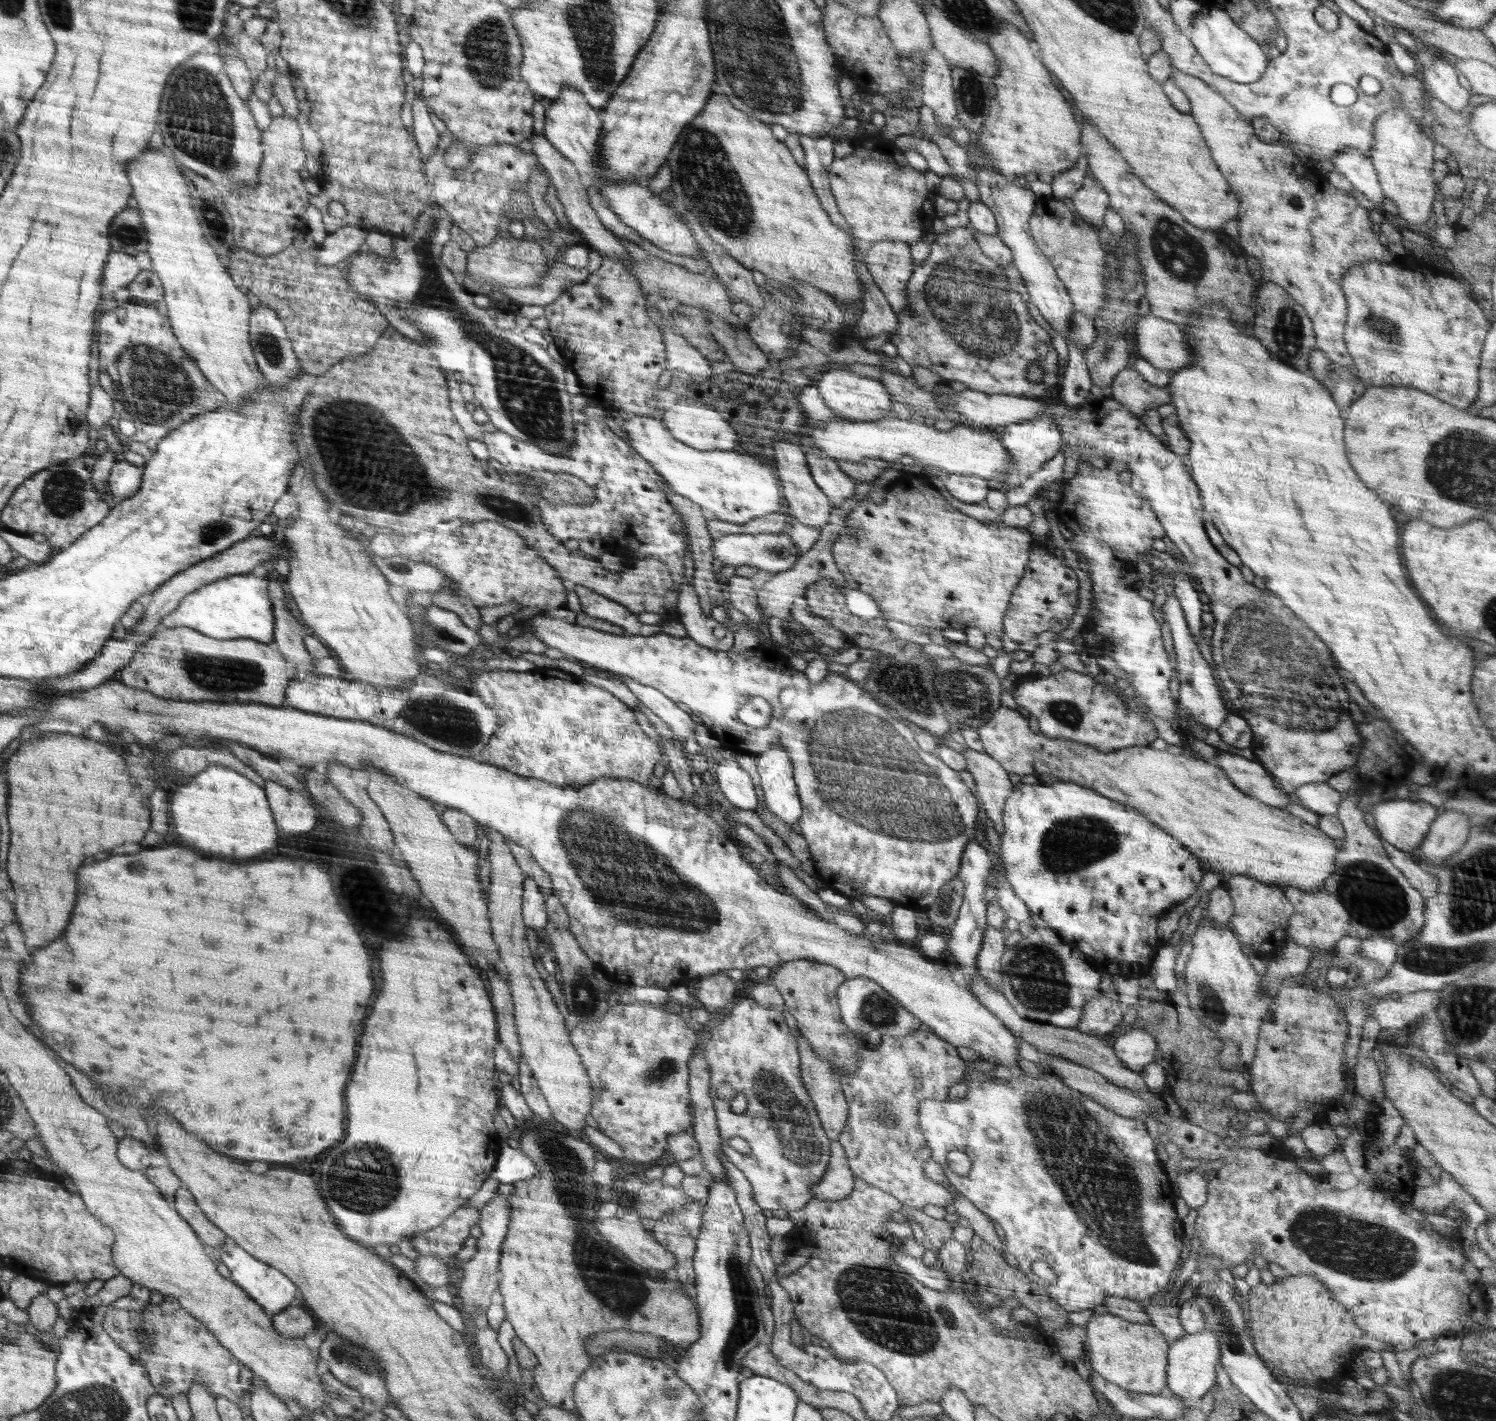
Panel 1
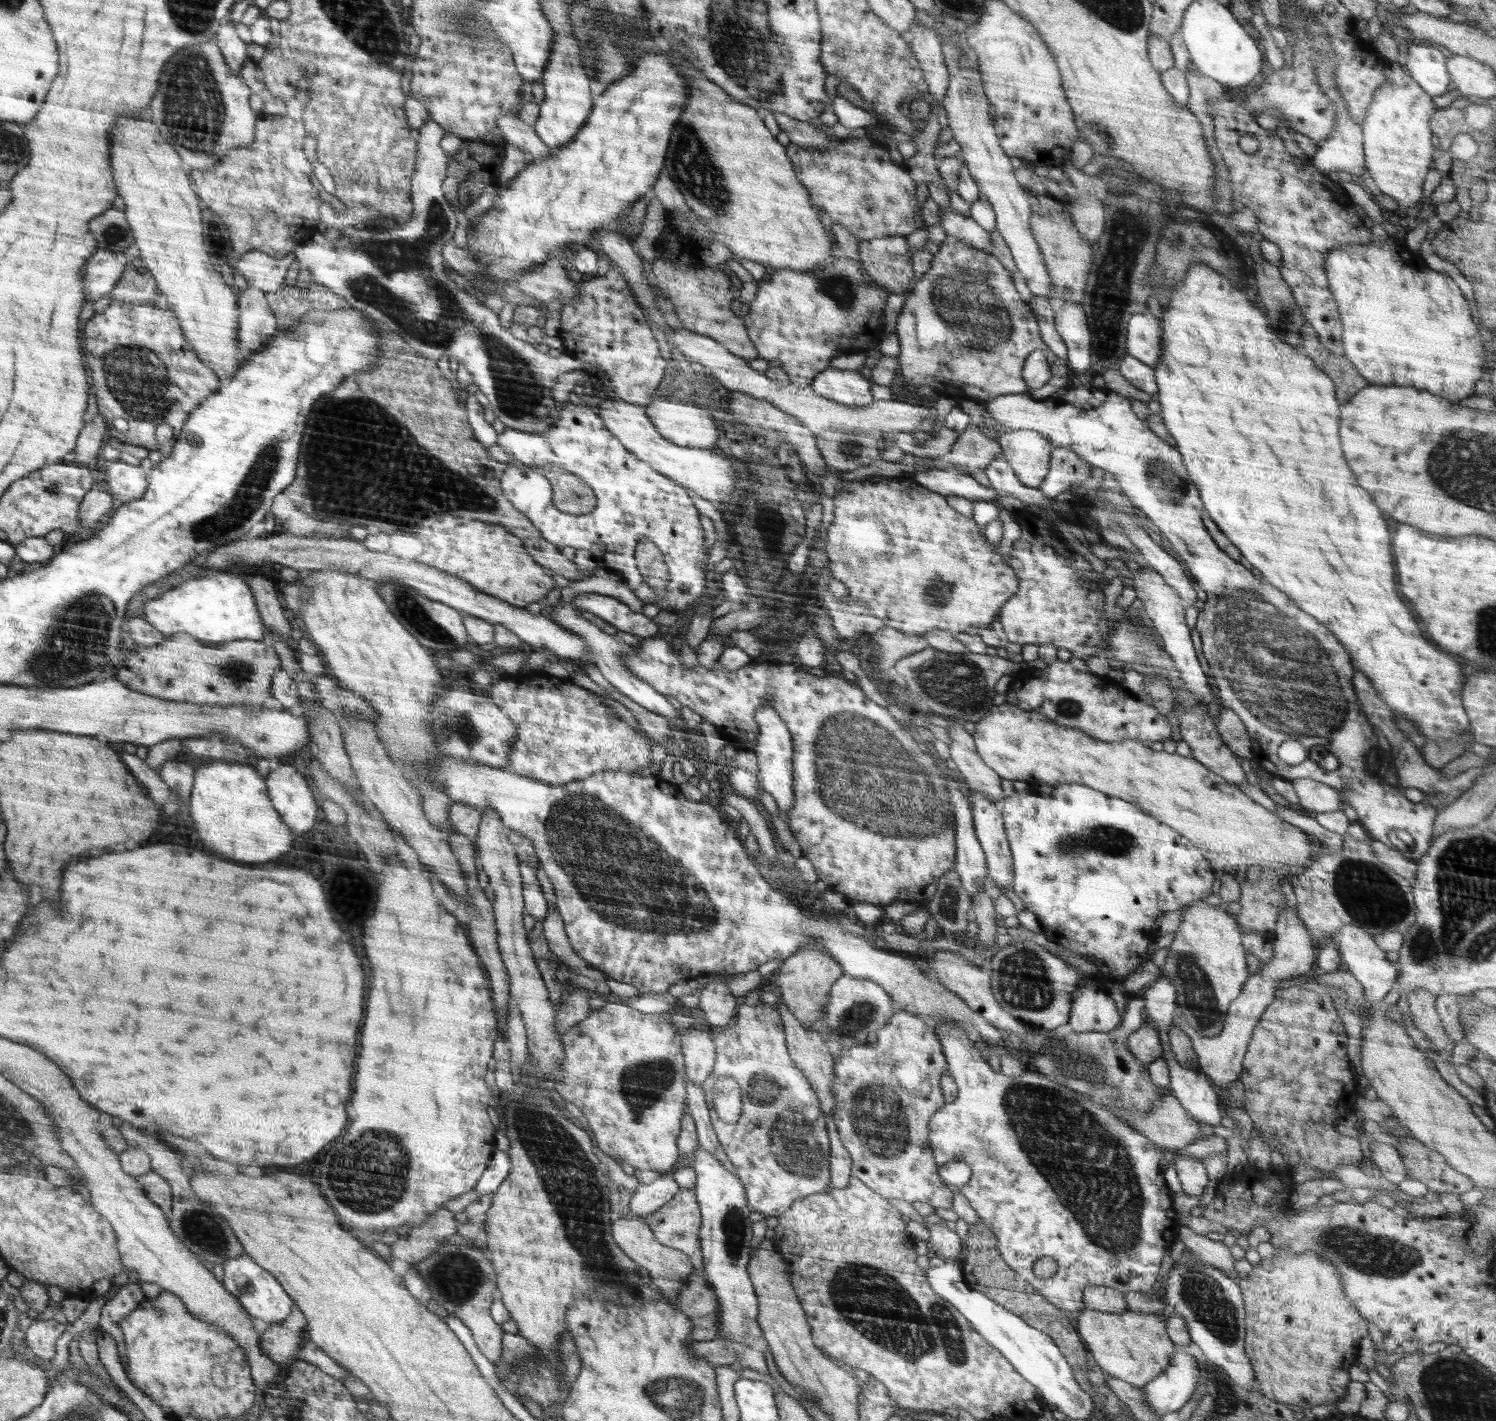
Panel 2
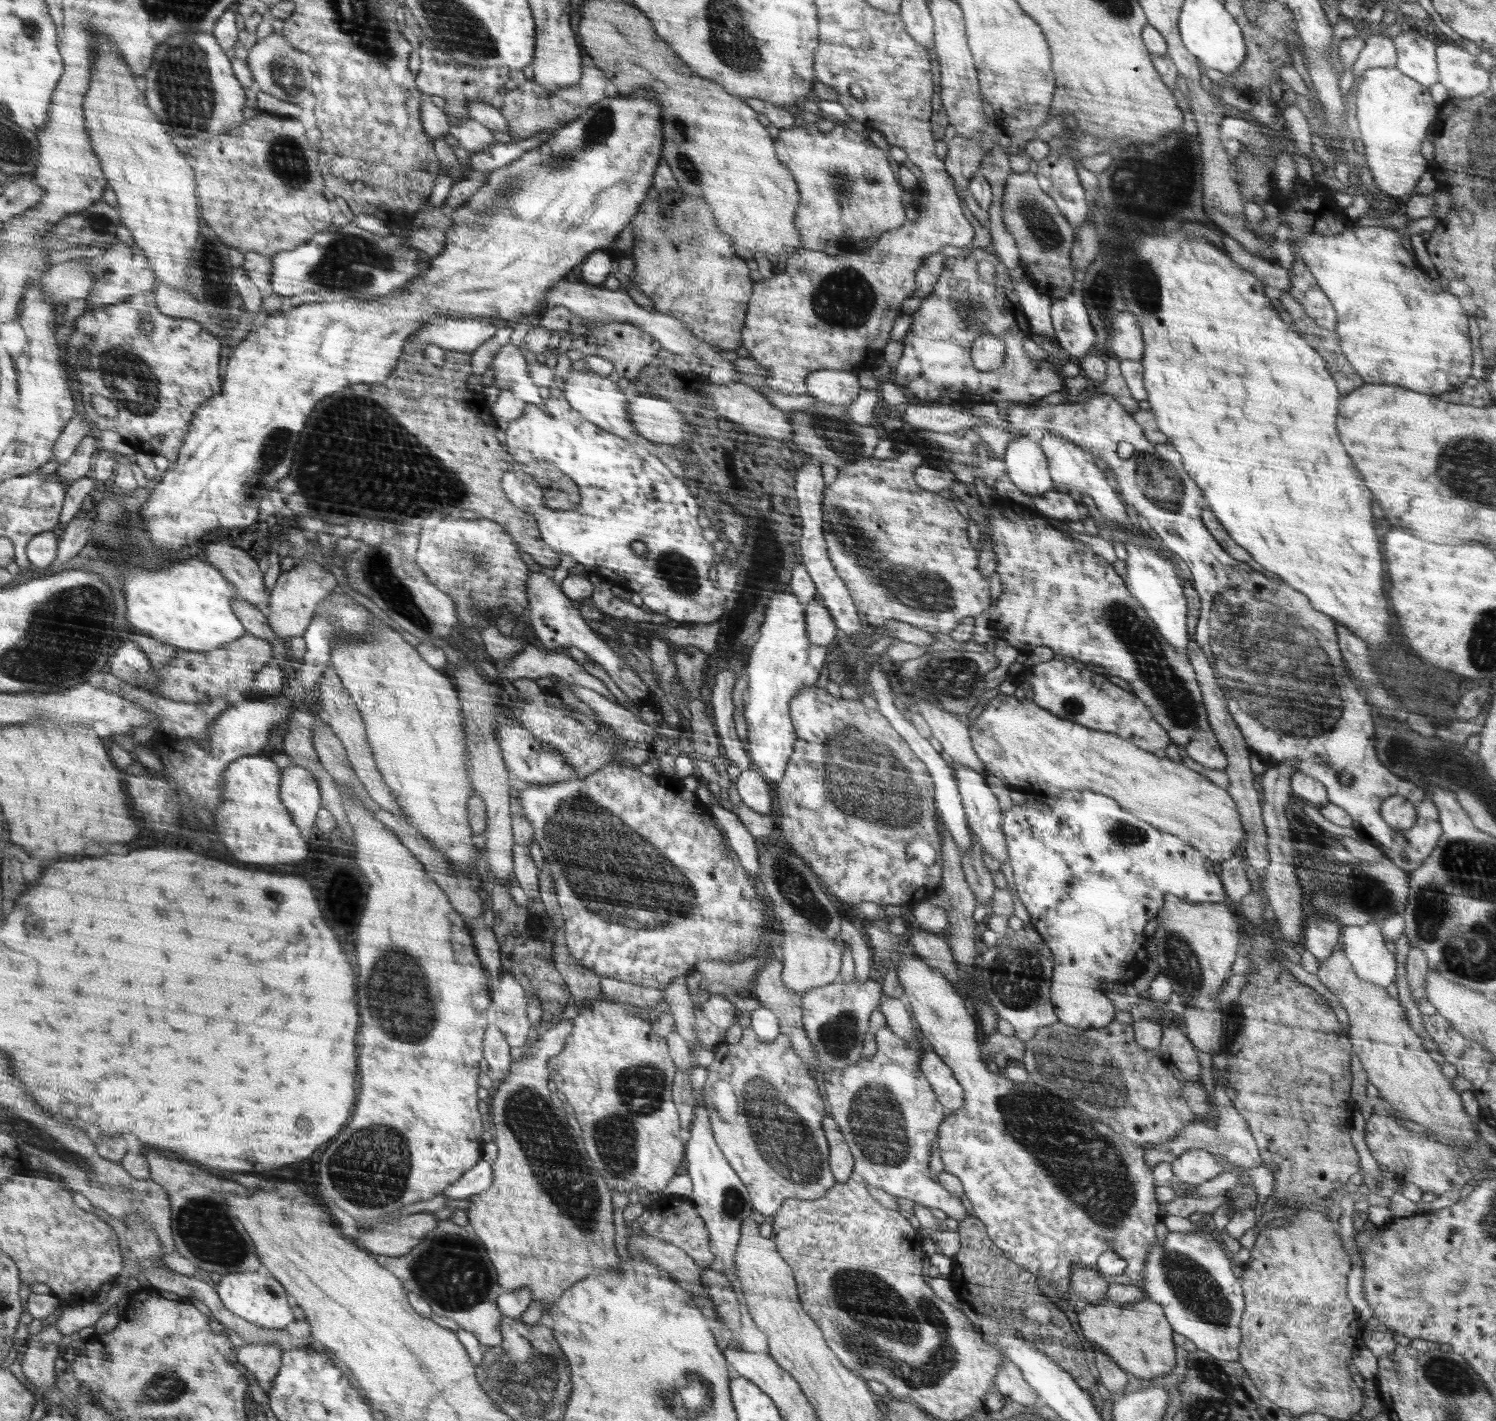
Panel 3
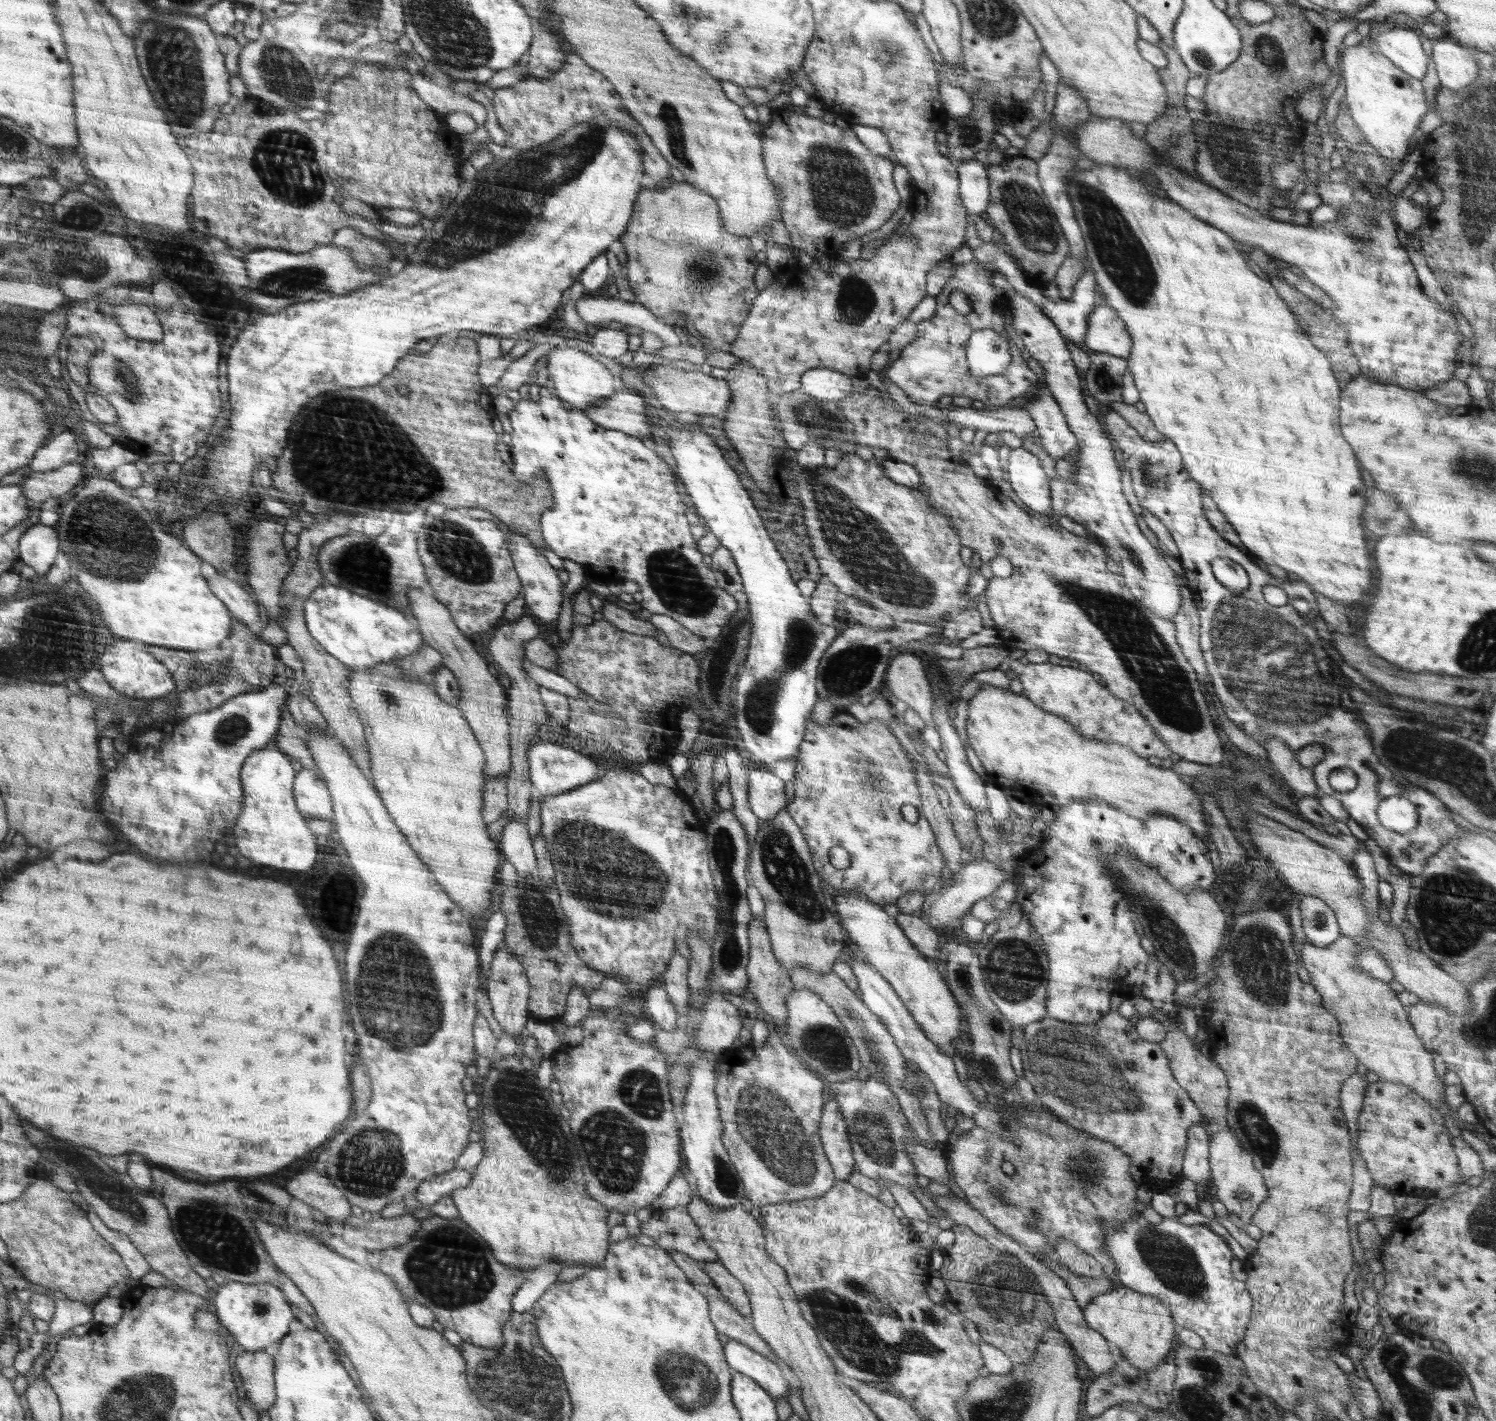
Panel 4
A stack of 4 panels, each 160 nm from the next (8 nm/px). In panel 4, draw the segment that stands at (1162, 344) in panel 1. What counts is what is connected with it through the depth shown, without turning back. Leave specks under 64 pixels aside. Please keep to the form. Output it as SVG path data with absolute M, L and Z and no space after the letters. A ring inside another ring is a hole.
M1096 304L1088 317L1083 349L1112 354L1126 360L1132 352L1132 339L1113 308Z

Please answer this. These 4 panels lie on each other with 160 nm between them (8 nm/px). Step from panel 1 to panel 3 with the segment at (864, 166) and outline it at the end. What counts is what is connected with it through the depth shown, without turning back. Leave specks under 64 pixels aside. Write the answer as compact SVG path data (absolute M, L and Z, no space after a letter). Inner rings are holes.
M799 121L792 128L780 129L776 140L777 156L790 164L789 171L799 187L801 200L794 223L804 248L820 251L824 242L836 239L840 248L849 252L854 241L878 237L886 230L904 226L902 188L896 182L886 152L870 142L867 130L853 131L836 123L829 132L822 132L817 123Z

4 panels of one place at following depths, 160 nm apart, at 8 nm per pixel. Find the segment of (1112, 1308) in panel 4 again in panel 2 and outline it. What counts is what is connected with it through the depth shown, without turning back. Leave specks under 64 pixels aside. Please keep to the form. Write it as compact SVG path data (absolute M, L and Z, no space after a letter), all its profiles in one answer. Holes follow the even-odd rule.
M1167 1306L1162 1316L1126 1312L1099 1312L1083 1310L1078 1318L1079 1336L1085 1342L1101 1371L1115 1379L1137 1387L1149 1384L1163 1374L1170 1365L1170 1357L1175 1352L1174 1344L1166 1331L1167 1321L1174 1315L1172 1307Z

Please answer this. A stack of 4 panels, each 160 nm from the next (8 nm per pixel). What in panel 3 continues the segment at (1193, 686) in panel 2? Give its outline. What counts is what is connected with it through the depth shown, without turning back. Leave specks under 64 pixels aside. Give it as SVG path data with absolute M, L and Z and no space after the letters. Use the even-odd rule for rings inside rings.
M1123 539L1123 543L1128 554L1125 560L1127 572L1123 579L1126 588L1148 613L1158 633L1162 634L1171 648L1179 652L1180 655L1187 656L1189 634L1186 628L1186 612L1188 610L1186 609L1186 597L1182 592L1183 586L1177 577L1177 570L1175 570L1176 565L1171 563L1162 553L1159 553L1159 550L1153 551L1125 539Z

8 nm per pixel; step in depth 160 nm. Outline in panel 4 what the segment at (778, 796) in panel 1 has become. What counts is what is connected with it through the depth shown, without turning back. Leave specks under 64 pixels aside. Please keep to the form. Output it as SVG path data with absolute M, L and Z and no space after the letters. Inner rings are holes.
M682 424L678 428L668 426L668 440L670 452L676 460L678 479L684 484L692 500L693 511L701 518L707 532L712 532L720 544L731 552L737 564L745 592L744 599L752 619L747 659L733 693L734 705L737 708L736 728L742 736L744 752L754 761L767 765L777 760L791 759L794 754L798 754L806 730L806 718L811 715L812 706L818 702L817 668L825 656L825 651L833 644L832 640L838 636L834 630L835 623L828 626L822 624L814 614L810 600L802 596L785 559L769 536L760 511L753 504L748 490L741 484L738 474L730 468L718 446L712 442L712 438L703 429L698 430L696 424Z

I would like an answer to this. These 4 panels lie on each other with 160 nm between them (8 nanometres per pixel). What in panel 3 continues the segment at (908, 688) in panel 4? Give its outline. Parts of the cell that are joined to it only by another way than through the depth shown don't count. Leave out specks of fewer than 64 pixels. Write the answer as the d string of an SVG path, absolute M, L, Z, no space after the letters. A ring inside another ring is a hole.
M925 699L916 701L920 713L931 728L931 736L937 738L943 751L949 754L954 763L958 763L988 777L984 763L972 748L969 726L960 721L956 714L938 709Z

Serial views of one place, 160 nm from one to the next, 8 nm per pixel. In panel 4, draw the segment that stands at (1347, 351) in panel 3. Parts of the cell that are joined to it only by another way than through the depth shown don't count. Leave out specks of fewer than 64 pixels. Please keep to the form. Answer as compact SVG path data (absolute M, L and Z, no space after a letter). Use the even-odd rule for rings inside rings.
M1091 116L1079 124L1073 133L1076 137L1074 143L1081 152L1081 156L1090 157L1090 160L1100 165L1112 165L1138 173L1152 172L1160 180L1162 190L1168 192L1168 197L1200 220L1229 233L1237 242L1248 243L1262 249L1283 265L1294 265L1300 269L1310 282L1322 288L1329 296L1331 300L1329 309L1345 328L1347 345L1352 346L1360 373L1364 378L1378 384L1396 384L1408 389L1414 388L1420 392L1454 379L1456 366L1458 368L1461 366L1457 358L1462 353L1460 346L1464 341L1464 336L1458 330L1454 317L1444 309L1444 306L1424 294L1406 248L1398 241L1395 221L1390 220L1390 214L1388 216L1386 213L1386 224L1384 220L1380 220L1369 228L1371 240L1368 242L1353 238L1349 233L1349 228L1338 221L1329 221L1320 226L1283 222L1260 214L1249 206L1226 196L1201 179L1191 177L1173 164L1163 161L1143 139L1132 134L1130 124L1120 119L1099 119Z

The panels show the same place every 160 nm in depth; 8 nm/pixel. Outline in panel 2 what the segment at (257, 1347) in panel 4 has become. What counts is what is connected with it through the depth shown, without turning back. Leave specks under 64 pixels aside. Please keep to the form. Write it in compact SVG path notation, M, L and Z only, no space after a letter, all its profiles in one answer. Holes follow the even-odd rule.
M244 1254L238 1258L227 1260L223 1264L223 1268L224 1287L230 1293L233 1293L234 1297L238 1298L238 1301L242 1302L242 1306L245 1306L246 1313L250 1314L250 1317L262 1319L266 1323L282 1323L290 1316L292 1306L294 1306L293 1298L285 1291L277 1277L268 1269L262 1268L257 1261L250 1258L250 1255Z

